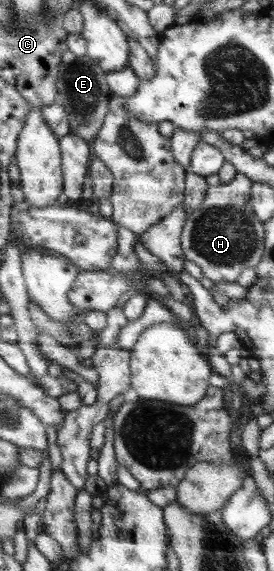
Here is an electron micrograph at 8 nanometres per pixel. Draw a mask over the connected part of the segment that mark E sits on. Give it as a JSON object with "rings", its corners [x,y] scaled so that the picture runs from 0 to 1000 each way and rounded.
{"rings":[[[255,88],[226,93],[212,114],[212,138],[204,138],[208,175],[234,186],[248,203],[248,235],[270,235],[332,254],[380,215],[394,186],[401,186],[405,159],[387,145],[391,128],[365,121],[321,98],[285,98]]]}

